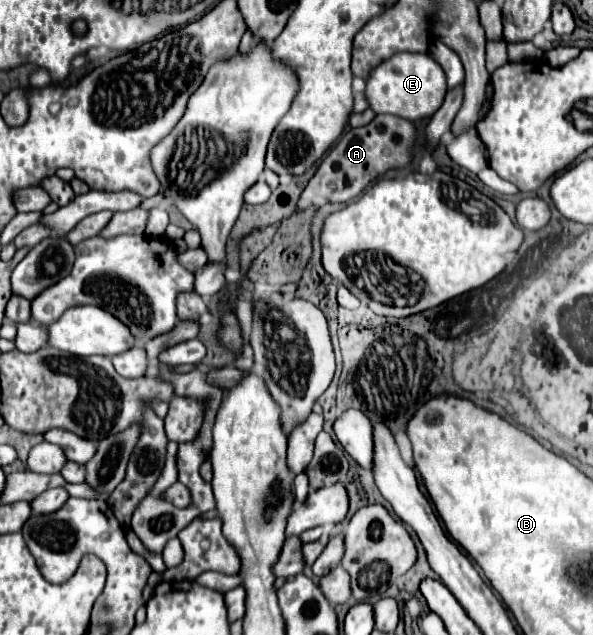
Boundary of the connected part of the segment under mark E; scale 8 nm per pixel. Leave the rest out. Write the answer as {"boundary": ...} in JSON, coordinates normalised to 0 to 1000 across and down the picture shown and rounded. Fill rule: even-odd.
{"boundary":[[[671,83],[641,99],[617,128],[617,153],[631,178],[658,178],[691,191],[728,184],[752,153],[755,134],[745,106],[718,83]]]}

